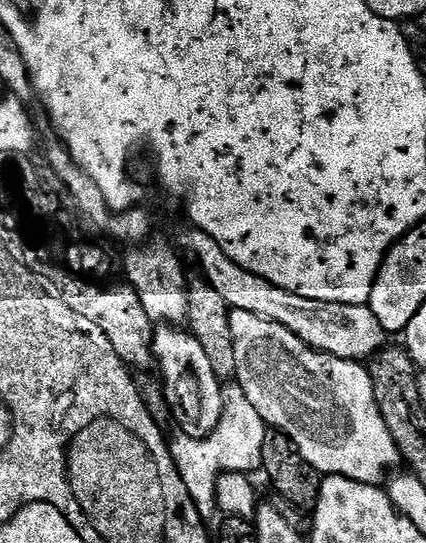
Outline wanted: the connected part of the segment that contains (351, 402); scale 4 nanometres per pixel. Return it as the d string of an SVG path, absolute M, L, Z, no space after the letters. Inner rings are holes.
M247 310L230 311L229 321L231 322L231 338L235 342L235 370L237 371L235 382L239 386L243 386L243 394L247 394L251 406L255 406L255 410L259 410L259 414L265 419L266 425L278 432L286 432L295 442L299 454L303 454L303 458L307 458L307 462L311 462L315 471L325 476L346 476L355 482L380 485L387 476L385 468L393 468L396 464L402 463L401 452L397 448L395 438L391 436L391 430L387 430L387 422L383 422L383 414L375 402L375 390L369 377L368 367L364 363L356 360L344 360L326 352L315 350L304 344L299 338L295 338L295 334L291 334L291 330L287 330L287 326L279 326L279 322L259 318L259 314L247 314Z

